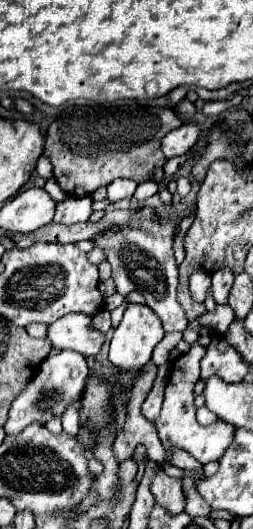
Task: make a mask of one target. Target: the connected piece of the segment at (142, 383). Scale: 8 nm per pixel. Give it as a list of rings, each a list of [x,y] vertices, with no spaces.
[[[153,361],[147,363],[143,367],[143,373],[139,375],[139,379],[135,381],[135,385],[131,389],[131,397],[127,403],[127,421],[125,421],[123,429],[117,433],[112,448],[115,459],[119,459],[119,462],[133,457],[135,445],[143,443],[149,451],[149,459],[155,463],[163,463],[165,447],[163,447],[159,435],[153,431],[153,423],[147,421],[141,413],[141,405],[143,405],[147,393],[151,391],[155,373],[157,373],[157,365]]]

